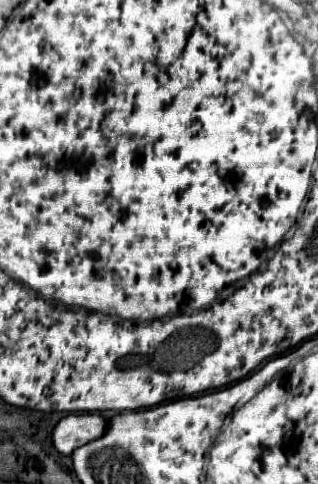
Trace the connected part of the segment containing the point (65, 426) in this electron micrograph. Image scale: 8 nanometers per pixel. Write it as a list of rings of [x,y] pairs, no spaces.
[[[90,413],[90,415],[66,415],[52,429],[52,443],[62,455],[70,455],[76,447],[82,447],[88,441],[94,441],[102,435],[106,419]]]

